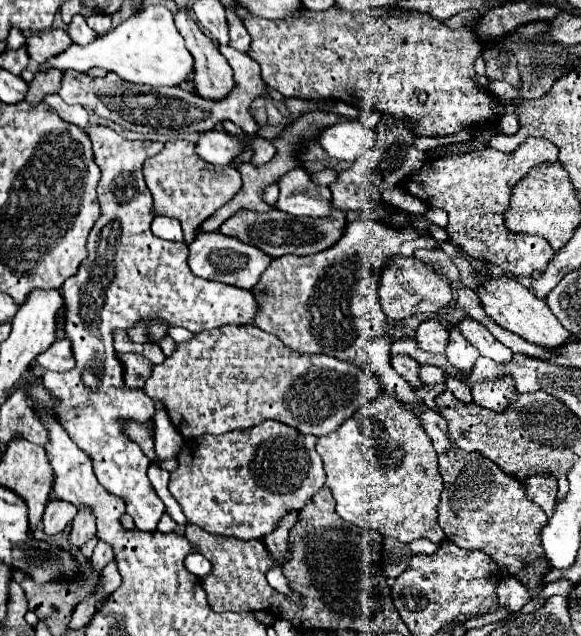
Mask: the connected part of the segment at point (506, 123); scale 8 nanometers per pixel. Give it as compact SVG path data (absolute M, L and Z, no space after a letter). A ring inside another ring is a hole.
M504 114L504 118L498 120L496 128L498 128L498 132L502 132L502 134L512 134L512 132L518 132L520 124L518 124L518 118L516 118L514 114Z

